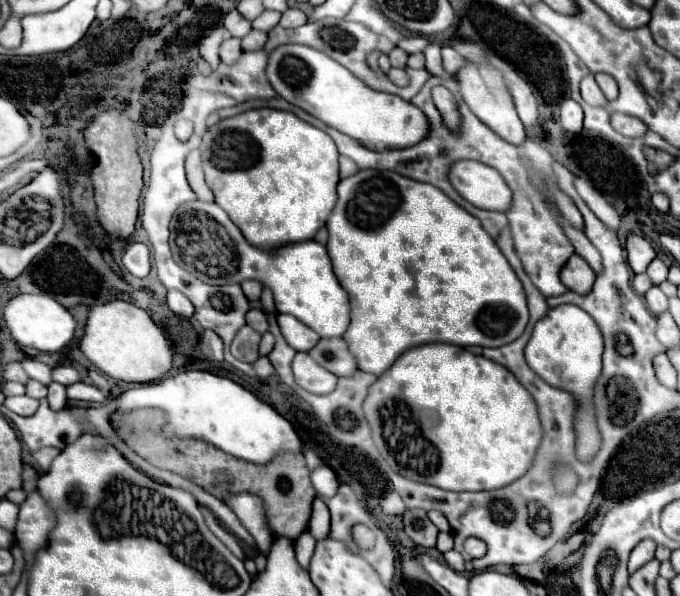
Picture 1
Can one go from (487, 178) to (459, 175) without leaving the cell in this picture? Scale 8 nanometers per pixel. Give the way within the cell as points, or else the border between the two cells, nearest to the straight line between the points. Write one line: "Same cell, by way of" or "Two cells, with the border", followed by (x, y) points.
Same cell, by way of (474, 174)

